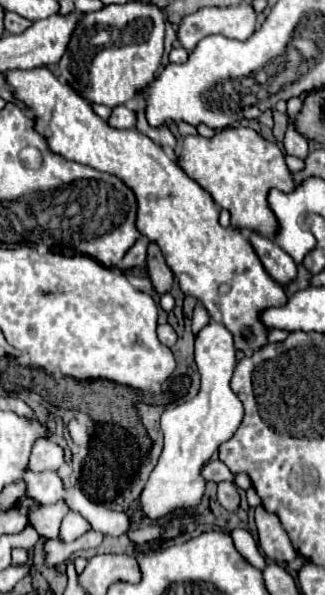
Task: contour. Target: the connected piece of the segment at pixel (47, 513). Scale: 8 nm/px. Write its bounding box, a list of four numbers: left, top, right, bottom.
[29,504,69,538]

